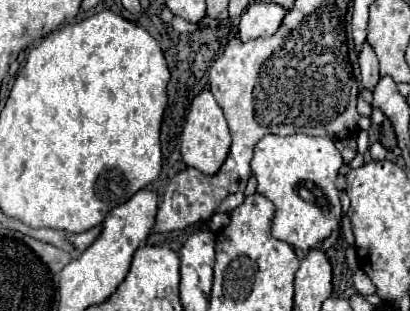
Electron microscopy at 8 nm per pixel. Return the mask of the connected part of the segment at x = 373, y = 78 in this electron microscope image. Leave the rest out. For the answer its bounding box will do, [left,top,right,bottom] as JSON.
[359,45,379,91]

